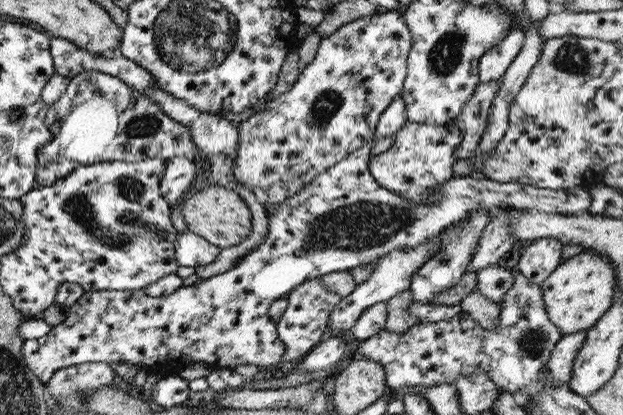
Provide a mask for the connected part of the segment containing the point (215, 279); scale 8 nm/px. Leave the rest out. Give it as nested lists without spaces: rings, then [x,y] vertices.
[[[366,142],[318,174],[293,196],[279,204],[270,204],[266,214],[268,227],[265,240],[235,261],[233,268],[159,297],[145,294],[142,289],[82,292],[72,306],[64,309],[65,316],[61,324],[51,327],[46,336],[22,342],[20,351],[27,370],[45,386],[55,370],[86,362],[122,361],[144,368],[165,366],[165,370],[175,368],[177,364],[185,366],[192,362],[202,362],[217,369],[245,363],[255,366],[279,365],[285,347],[278,337],[276,321],[267,316],[267,309],[274,301],[287,297],[290,291],[304,281],[377,263],[383,255],[403,247],[417,247],[425,242],[427,236],[433,236],[451,223],[465,218],[470,210],[477,207],[507,207],[521,211],[535,209],[547,214],[579,215],[587,212],[595,197],[596,185],[578,185],[554,191],[518,182],[500,183],[489,178],[473,179],[466,176],[443,181],[432,192],[427,203],[408,201],[373,180],[368,171],[372,145],[373,142]]]

